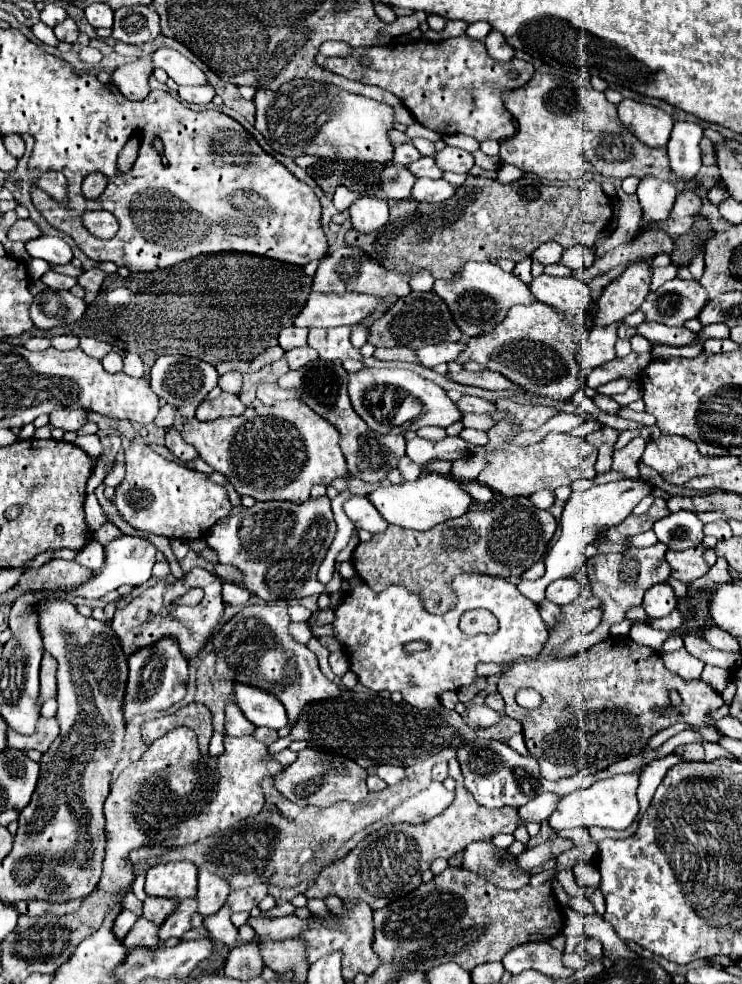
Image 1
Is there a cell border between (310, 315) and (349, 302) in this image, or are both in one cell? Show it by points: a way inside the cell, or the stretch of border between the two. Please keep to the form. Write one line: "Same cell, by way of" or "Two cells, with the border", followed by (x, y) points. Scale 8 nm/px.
Same cell, by way of (328, 310)

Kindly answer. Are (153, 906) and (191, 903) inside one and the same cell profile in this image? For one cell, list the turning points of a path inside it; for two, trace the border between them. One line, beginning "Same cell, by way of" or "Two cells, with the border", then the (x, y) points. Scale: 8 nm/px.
Two cells, with the border (160, 925), (163, 924), (163, 922), (167, 919), (168, 913), (171, 913), (172, 909), (176, 908), (177, 902)

